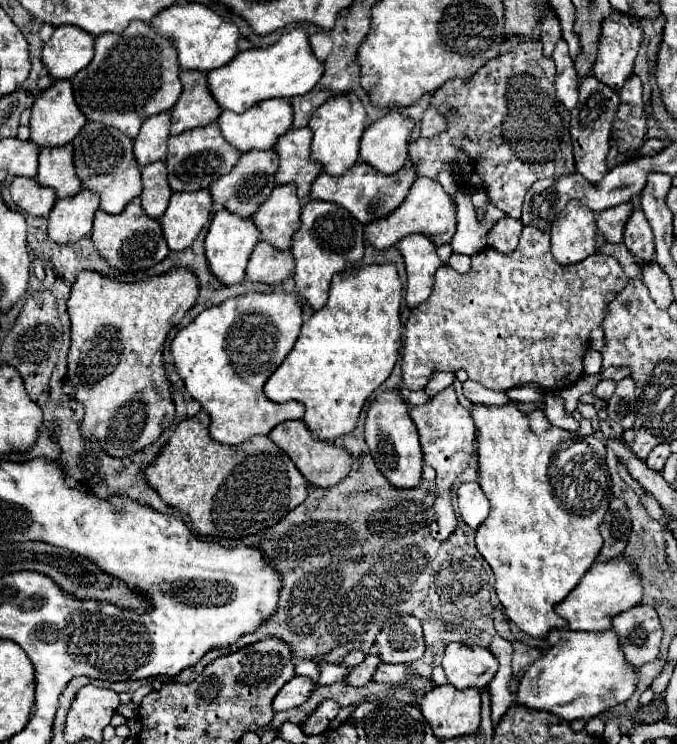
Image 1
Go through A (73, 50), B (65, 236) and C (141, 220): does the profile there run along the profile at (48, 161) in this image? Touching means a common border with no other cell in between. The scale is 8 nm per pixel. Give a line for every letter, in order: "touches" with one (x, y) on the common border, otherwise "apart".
A: apart
B: touches (69, 196)
C: apart

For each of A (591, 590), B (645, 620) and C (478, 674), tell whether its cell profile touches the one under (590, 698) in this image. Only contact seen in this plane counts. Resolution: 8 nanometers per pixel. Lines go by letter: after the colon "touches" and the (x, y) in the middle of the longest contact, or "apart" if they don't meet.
A: touches (587, 631)
B: touches (621, 650)
C: apart

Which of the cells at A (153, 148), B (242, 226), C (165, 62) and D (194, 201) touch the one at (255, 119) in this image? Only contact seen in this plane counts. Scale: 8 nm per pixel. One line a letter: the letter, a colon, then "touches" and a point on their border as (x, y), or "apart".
A: apart
B: apart
C: apart
D: apart

